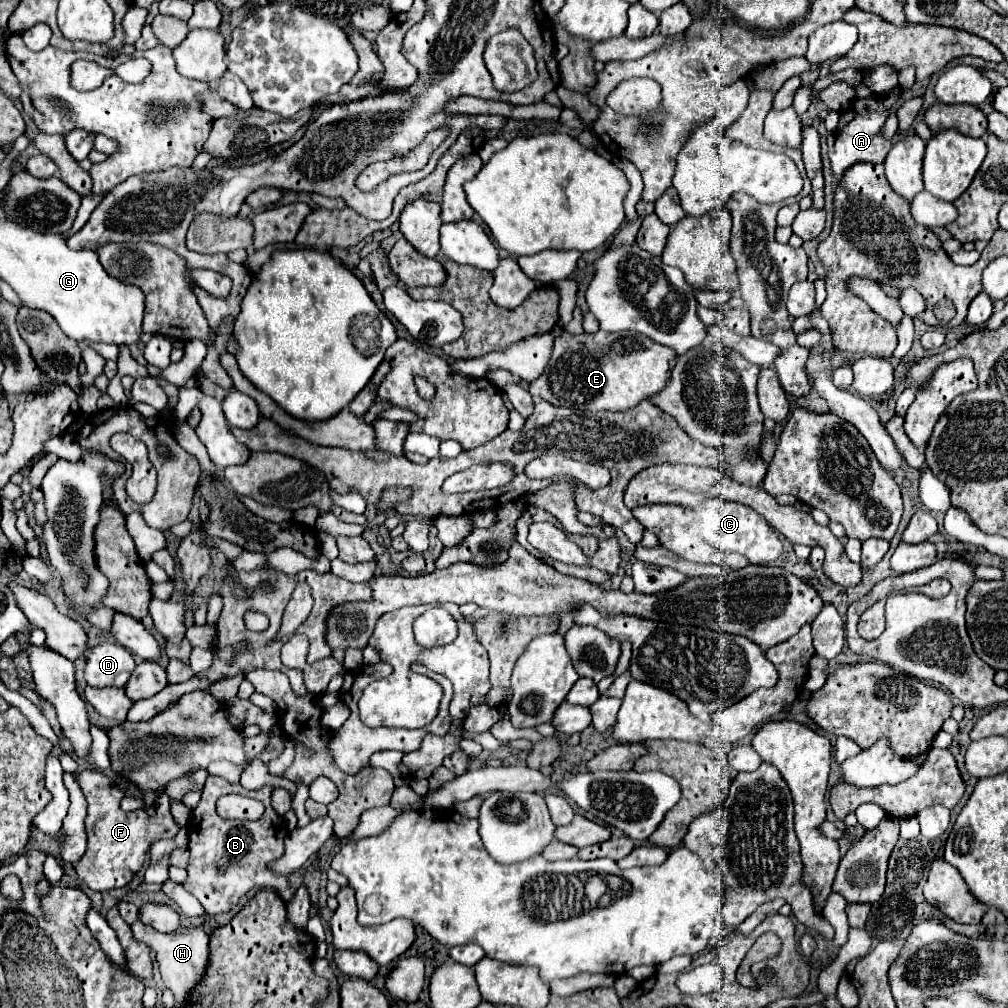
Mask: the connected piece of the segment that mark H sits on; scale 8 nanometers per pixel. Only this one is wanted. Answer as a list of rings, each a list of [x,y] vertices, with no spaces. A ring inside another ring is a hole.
[[[120,901],[117,904],[118,910],[122,918],[128,923],[133,931],[134,938],[138,942],[144,942],[148,948],[156,950],[156,962],[158,962],[158,970],[162,974],[162,980],[166,984],[166,988],[170,988],[178,1000],[178,1004],[186,1004],[188,996],[190,996],[190,988],[194,988],[198,984],[198,980],[202,978],[206,964],[208,964],[208,934],[200,928],[184,928],[182,932],[170,932],[170,934],[162,934],[150,926],[140,924],[138,920],[139,909],[130,902]]]

